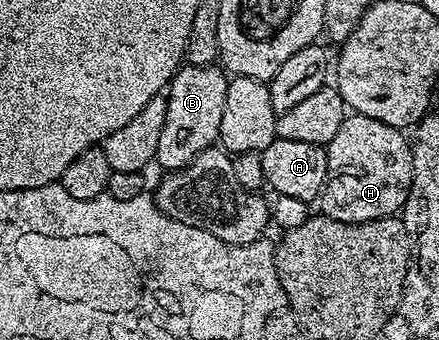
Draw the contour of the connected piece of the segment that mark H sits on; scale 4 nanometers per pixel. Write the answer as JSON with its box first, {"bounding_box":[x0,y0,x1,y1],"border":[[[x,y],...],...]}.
{"bounding_box":[318,113,412,222],"border":[[[349,113],[342,128],[327,144],[328,180],[324,184],[324,193],[318,199],[323,217],[333,218],[339,222],[369,222],[375,218],[386,218],[403,211],[412,191],[412,146],[404,139],[403,129],[382,124],[370,116]]]}

